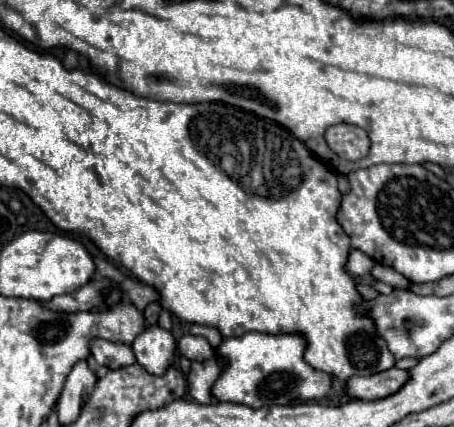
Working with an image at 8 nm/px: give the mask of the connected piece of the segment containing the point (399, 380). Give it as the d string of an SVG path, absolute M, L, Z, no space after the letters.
M391 368L373 376L353 376L347 382L347 394L359 400L381 400L387 398L395 392L399 392L405 382L409 380L409 372L407 370L399 370L399 368Z

